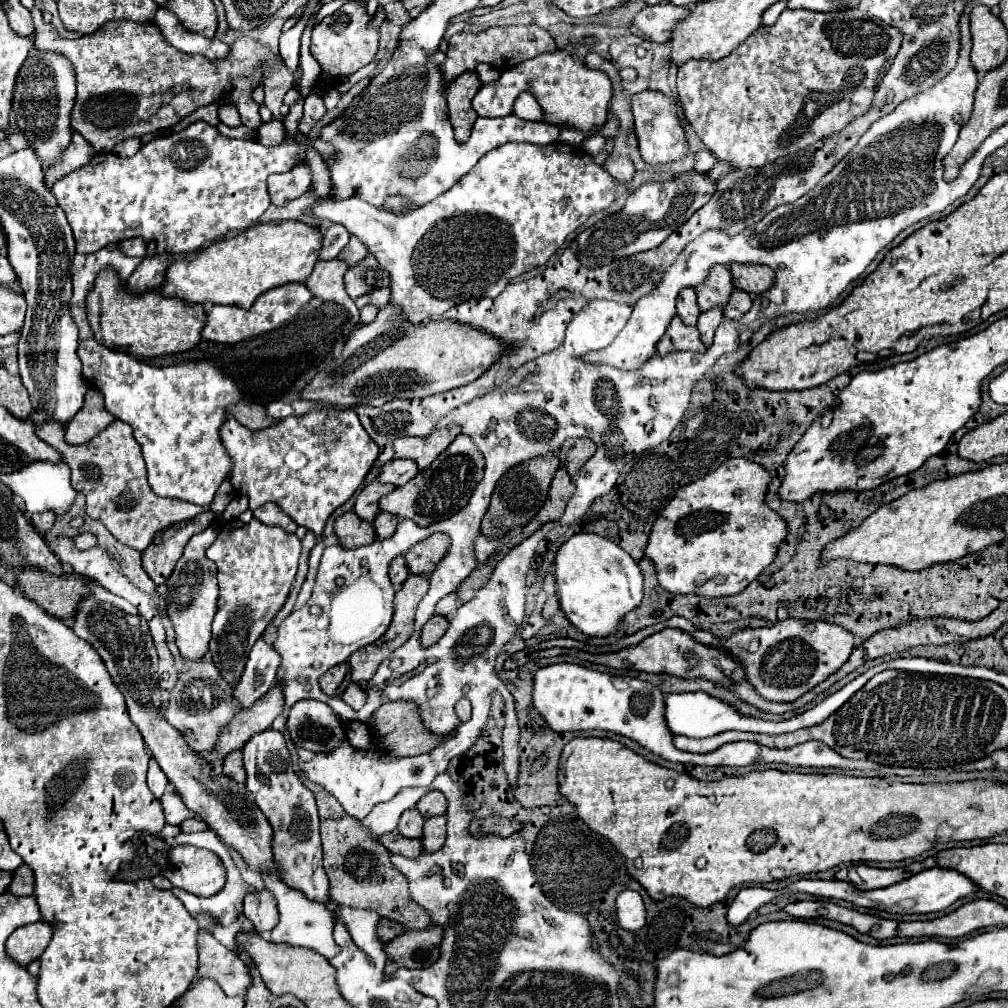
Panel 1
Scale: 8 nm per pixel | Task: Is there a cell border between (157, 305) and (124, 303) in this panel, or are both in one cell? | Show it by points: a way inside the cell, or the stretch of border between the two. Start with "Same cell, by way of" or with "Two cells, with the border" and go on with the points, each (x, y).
Same cell, by way of (142, 305)

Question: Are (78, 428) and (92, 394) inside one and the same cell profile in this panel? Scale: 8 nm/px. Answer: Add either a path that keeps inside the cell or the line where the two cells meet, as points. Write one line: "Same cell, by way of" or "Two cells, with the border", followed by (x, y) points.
Same cell, by way of (95, 415)

